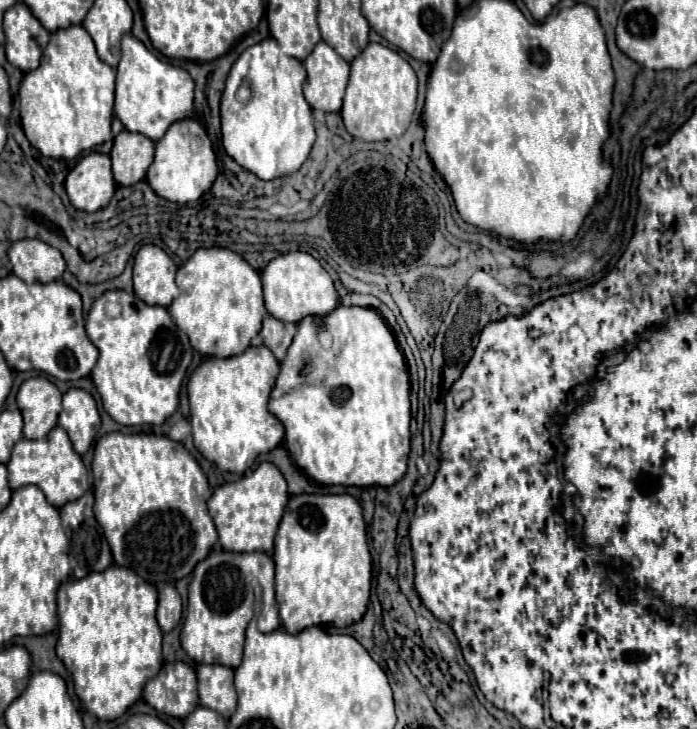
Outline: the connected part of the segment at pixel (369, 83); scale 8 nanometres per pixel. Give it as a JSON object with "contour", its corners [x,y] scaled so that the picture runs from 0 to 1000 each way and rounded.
{"contour":[[[529,58],[527,66],[504,85],[504,104],[492,134],[492,170],[509,189],[538,195],[572,189],[587,176],[598,140],[598,104],[581,80],[567,69]]]}

